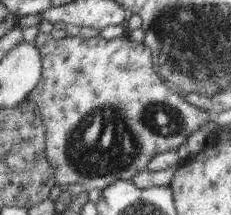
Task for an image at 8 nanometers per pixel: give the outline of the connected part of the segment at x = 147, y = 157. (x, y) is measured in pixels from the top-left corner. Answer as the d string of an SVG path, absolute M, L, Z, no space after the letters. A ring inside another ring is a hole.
M39 32L33 42L36 48L40 51L42 61L42 72L40 82L36 88L27 96L27 99L32 101L41 112L42 122L45 128L45 156L48 162L54 168L55 182L59 186L69 184L80 184L85 186L87 190L99 188L103 189L114 184L116 181L131 180L132 176L136 176L139 172L147 169L148 163L161 153L177 152L186 143L187 138L210 120L209 114L189 102L186 102L178 93L165 85L165 82L155 71L152 64L151 50L142 42L134 42L127 36L122 36L113 39L105 39L100 35L92 38L85 38L81 35L68 36L62 39L52 37L50 33Z

